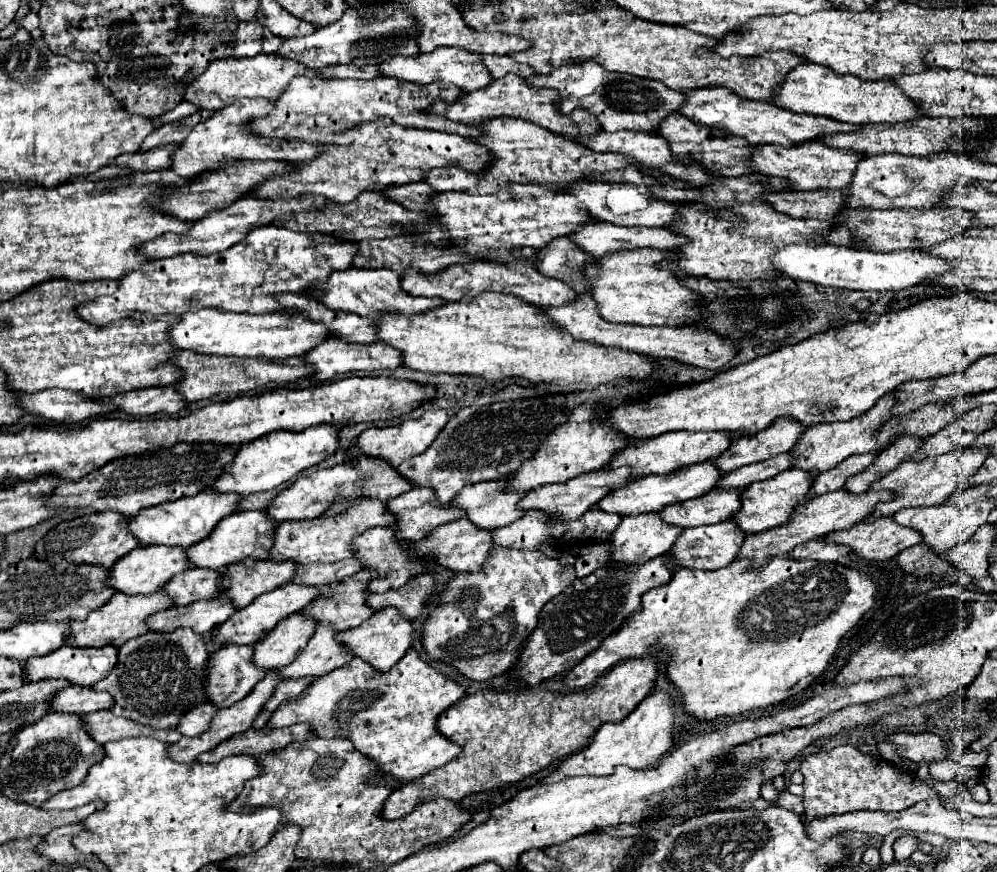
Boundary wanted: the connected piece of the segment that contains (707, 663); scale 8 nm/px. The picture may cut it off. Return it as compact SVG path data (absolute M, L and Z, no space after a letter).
M774 557L760 569L748 569L748 561L734 561L730 567L718 571L676 569L670 583L654 587L642 595L640 611L636 611L616 633L606 637L598 649L584 657L582 663L564 673L564 683L570 679L570 685L584 687L624 659L662 651L668 655L666 675L680 691L686 715L710 721L776 705L804 691L826 671L840 639L872 607L874 595L876 583L868 575L846 569L838 563Z

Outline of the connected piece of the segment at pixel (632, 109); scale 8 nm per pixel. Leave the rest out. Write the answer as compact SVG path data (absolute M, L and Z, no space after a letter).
M594 61L578 63L578 65L564 65L562 69L556 69L550 75L534 75L528 79L534 87L550 87L556 89L562 97L562 103L558 105L562 113L570 113L576 107L588 109L594 113L602 125L604 131L654 131L658 125L672 113L676 113L684 103L686 95L668 89L660 81L654 79L640 79L634 75L620 75L610 73L604 67L600 67Z

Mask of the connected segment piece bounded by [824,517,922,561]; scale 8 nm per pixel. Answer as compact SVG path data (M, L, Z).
M882 517L872 523L860 521L846 531L836 531L824 537L828 543L846 545L854 555L866 561L886 561L896 557L900 551L918 545L920 533L898 525L892 517Z

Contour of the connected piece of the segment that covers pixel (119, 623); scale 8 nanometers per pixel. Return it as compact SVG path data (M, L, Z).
M160 591L152 595L126 595L126 593L114 593L110 601L106 601L100 609L92 611L82 621L70 621L70 635L66 639L66 645L70 647L106 647L108 643L114 647L122 647L128 639L140 637L146 633L146 617L168 609L170 599L162 595Z

